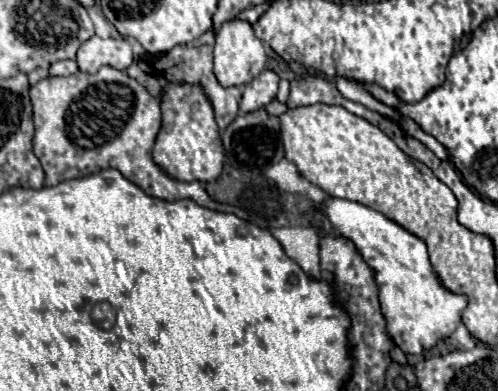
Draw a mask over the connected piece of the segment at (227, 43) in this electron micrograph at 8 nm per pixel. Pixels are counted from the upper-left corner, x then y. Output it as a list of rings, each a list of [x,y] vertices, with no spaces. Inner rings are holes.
[[[242,20],[224,22],[216,34],[214,46],[214,76],[222,86],[246,86],[254,76],[266,68],[266,52],[262,42],[256,38],[252,26]]]

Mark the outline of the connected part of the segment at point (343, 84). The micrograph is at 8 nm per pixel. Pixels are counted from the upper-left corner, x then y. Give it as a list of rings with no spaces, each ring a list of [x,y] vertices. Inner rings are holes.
[[[336,76],[334,78],[334,82],[336,82],[336,86],[338,86],[338,90],[342,92],[342,96],[346,96],[348,100],[354,100],[354,102],[360,102],[360,104],[364,104],[366,108],[370,108],[370,110],[376,110],[376,112],[380,112],[382,116],[386,116],[386,118],[392,118],[392,120],[400,120],[400,116],[390,108],[390,106],[386,106],[386,104],[382,104],[382,102],[378,102],[376,98],[372,98],[358,82],[354,82],[354,80],[348,80],[348,78],[344,78],[344,76]]]

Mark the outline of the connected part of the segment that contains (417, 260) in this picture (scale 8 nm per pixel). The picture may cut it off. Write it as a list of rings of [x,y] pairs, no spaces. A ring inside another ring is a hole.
[[[326,198],[316,210],[328,216],[328,222],[334,226],[334,234],[348,238],[374,272],[380,308],[386,318],[386,332],[404,354],[418,356],[424,350],[430,350],[460,324],[460,314],[468,300],[466,296],[452,294],[442,288],[428,264],[426,244],[420,238],[388,220],[384,214],[358,202]]]

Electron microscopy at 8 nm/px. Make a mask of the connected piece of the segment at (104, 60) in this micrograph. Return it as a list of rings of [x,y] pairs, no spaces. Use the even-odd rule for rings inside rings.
[[[92,36],[78,48],[78,68],[86,74],[96,74],[102,66],[112,66],[116,70],[126,70],[132,64],[132,48],[124,38],[102,40]]]

